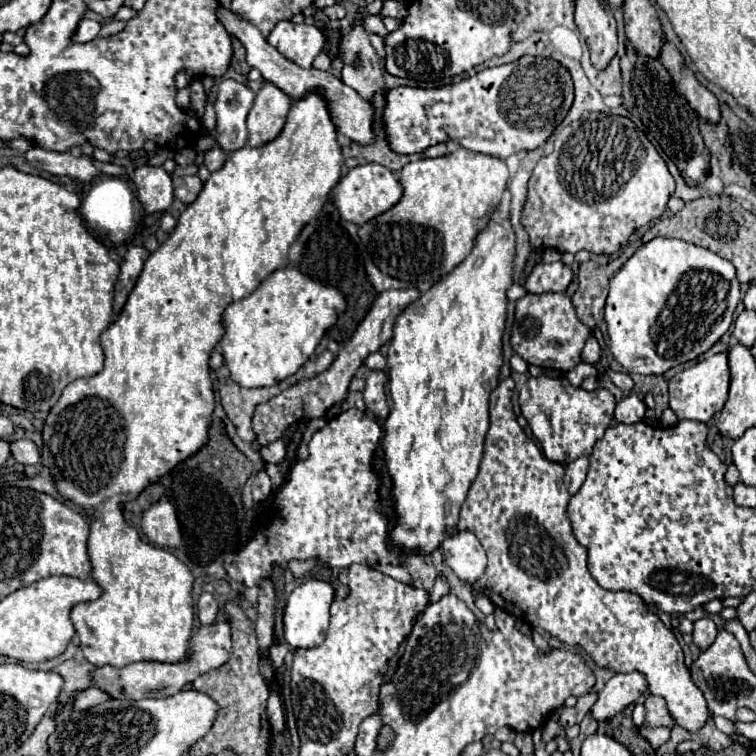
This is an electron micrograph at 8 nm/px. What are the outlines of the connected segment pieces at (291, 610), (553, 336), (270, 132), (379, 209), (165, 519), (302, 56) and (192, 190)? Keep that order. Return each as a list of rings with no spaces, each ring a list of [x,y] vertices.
[[[310,579],[290,593],[286,609],[284,609],[284,639],[292,649],[314,649],[324,643],[330,625],[330,605],[334,599],[334,591],[328,583]]]
[[[528,293],[516,303],[516,319],[512,329],[512,349],[528,365],[542,369],[570,371],[582,363],[582,349],[592,331],[576,317],[572,299],[566,293]]]
[[[264,81],[260,91],[256,93],[254,105],[246,119],[250,131],[248,145],[260,147],[272,141],[282,131],[290,105],[292,105],[292,97],[288,97],[276,85]]]
[[[366,163],[366,165],[358,165],[354,169],[350,169],[340,183],[332,189],[334,193],[334,205],[340,213],[340,219],[356,223],[356,225],[364,225],[366,221],[378,217],[380,213],[388,211],[392,205],[396,205],[402,197],[402,185],[398,183],[396,175],[376,163]]]
[[[168,499],[156,501],[142,513],[140,519],[144,535],[160,547],[182,547],[182,535],[176,511]]]
[[[280,21],[270,33],[268,43],[298,67],[310,69],[314,57],[324,47],[324,35],[314,25],[294,25],[290,21]]]
[[[172,175],[172,181],[174,181],[174,197],[178,197],[186,205],[190,205],[202,191],[202,181],[198,175],[190,175],[190,177]]]

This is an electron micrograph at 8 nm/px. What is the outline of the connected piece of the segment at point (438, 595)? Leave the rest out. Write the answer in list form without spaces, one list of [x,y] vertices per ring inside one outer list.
[[[437,576],[432,590],[432,603],[439,601],[449,593],[449,585],[445,576]]]

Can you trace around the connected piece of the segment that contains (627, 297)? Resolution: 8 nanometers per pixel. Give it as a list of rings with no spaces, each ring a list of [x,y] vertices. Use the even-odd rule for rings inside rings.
[[[656,237],[638,247],[638,251],[610,279],[608,299],[604,307],[604,319],[610,337],[608,347],[614,359],[628,373],[662,375],[668,369],[706,353],[728,331],[738,301],[740,281],[736,279],[736,269],[730,261],[704,247],[696,247],[680,239]]]

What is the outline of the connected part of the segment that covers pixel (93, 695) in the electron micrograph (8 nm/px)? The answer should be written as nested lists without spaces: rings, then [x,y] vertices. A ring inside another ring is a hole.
[[[88,687],[84,693],[78,693],[78,695],[74,697],[72,709],[74,709],[74,711],[88,711],[88,709],[92,709],[92,707],[104,703],[106,699],[110,699],[108,693],[96,689],[96,687]]]

